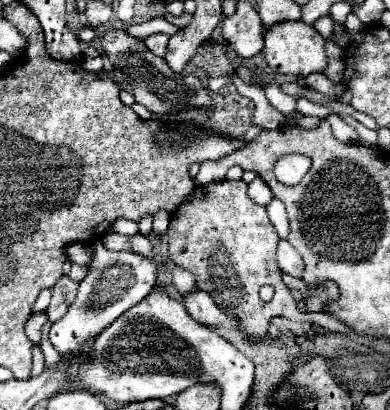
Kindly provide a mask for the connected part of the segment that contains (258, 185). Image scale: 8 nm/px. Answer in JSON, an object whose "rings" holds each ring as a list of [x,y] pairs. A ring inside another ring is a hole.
{"rings":[[[254,178],[250,184],[248,184],[248,196],[256,202],[256,204],[262,204],[262,206],[268,206],[270,200],[274,198],[270,188],[266,186],[266,182],[262,178]]]}

